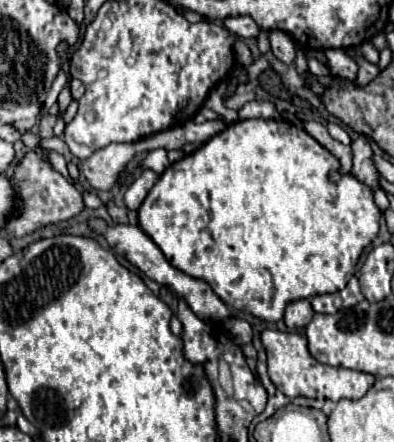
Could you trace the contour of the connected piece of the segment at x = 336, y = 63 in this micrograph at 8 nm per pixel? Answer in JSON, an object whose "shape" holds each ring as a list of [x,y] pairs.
{"shape":[[[326,49],[324,55],[328,57],[328,65],[330,65],[332,75],[338,75],[338,77],[344,77],[350,81],[356,79],[358,65],[342,49]]]}

